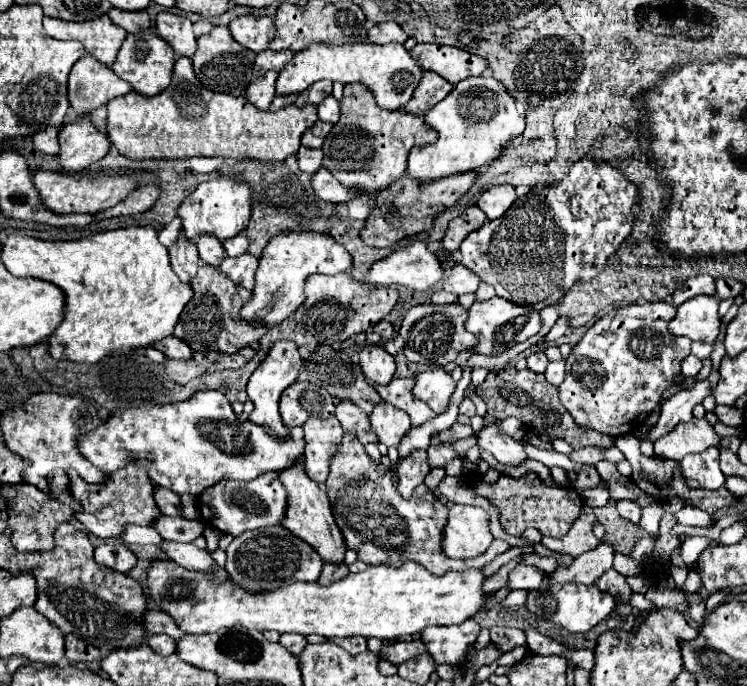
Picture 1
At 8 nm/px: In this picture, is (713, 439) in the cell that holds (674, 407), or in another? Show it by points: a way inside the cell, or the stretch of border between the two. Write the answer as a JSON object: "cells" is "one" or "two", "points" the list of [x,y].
{"cells":"two","points":[[654,443],[658,439],[662,439],[663,436],[666,436],[673,428],[675,428],[677,424],[691,421],[694,417]]}

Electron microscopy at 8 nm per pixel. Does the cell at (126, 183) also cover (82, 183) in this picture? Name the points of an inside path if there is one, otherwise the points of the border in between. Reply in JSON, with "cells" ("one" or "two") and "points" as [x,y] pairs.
{"cells":"one","points":[[104,189]]}

